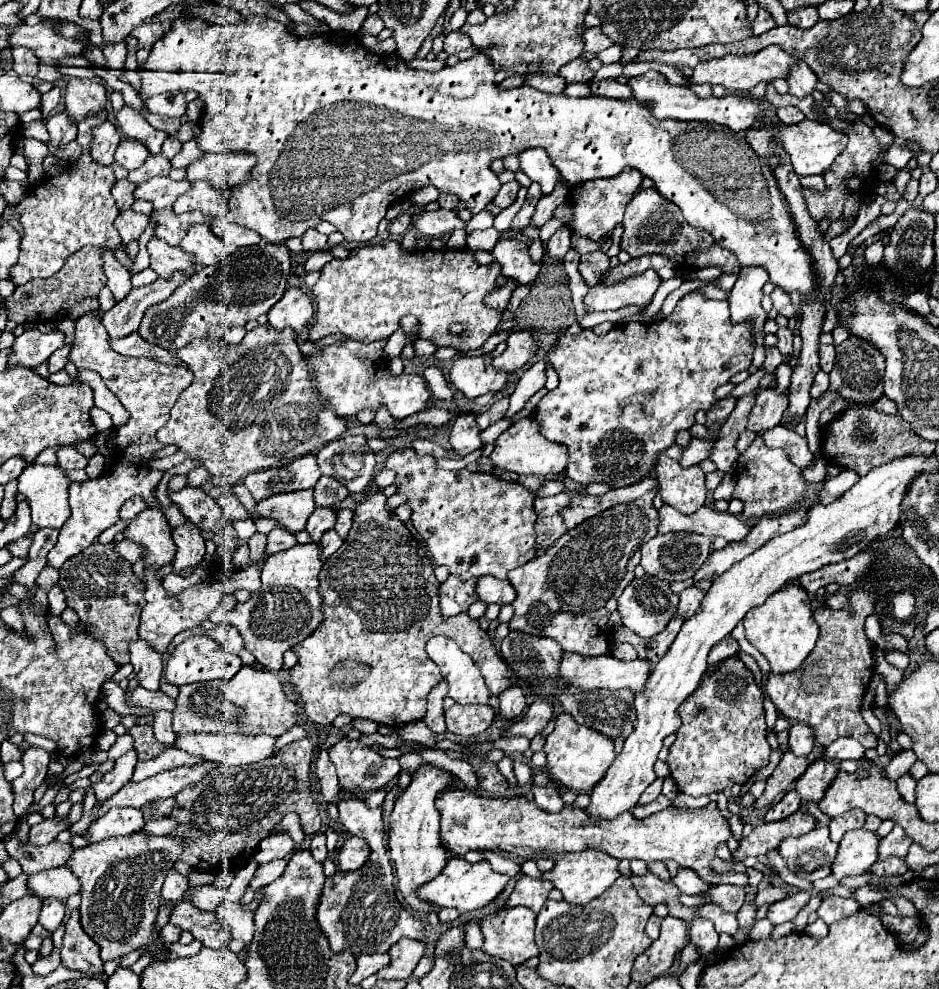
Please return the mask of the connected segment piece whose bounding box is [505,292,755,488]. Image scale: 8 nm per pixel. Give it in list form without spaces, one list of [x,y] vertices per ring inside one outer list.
[[[701,292],[683,296],[669,318],[649,324],[629,322],[613,328],[607,334],[591,334],[593,330],[583,330],[576,336],[561,337],[555,348],[525,370],[511,396],[505,418],[517,414],[525,402],[545,386],[545,368],[551,364],[559,376],[559,386],[537,404],[535,420],[541,426],[541,434],[555,444],[567,446],[569,460],[565,474],[571,480],[581,484],[605,482],[615,488],[643,480],[659,452],[675,442],[675,434],[693,426],[695,412],[701,408],[709,410],[717,402],[713,396],[715,388],[729,382],[733,374],[751,366],[755,350],[749,324],[731,322],[729,302],[705,298]]]

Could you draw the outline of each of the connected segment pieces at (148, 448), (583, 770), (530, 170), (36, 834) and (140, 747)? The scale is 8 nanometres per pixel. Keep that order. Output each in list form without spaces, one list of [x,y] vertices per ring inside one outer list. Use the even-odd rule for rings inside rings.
[[[94,313],[83,314],[75,324],[75,346],[71,348],[69,360],[77,368],[89,368],[97,372],[107,388],[121,400],[125,410],[131,414],[131,420],[127,426],[119,428],[115,446],[121,450],[121,458],[113,472],[107,472],[103,478],[95,478],[83,484],[73,482],[69,488],[69,504],[71,504],[71,518],[67,520],[67,526],[61,528],[59,540],[55,548],[47,556],[47,566],[61,568],[65,560],[79,554],[79,550],[85,550],[91,546],[103,530],[119,522],[119,508],[125,500],[133,496],[141,496],[149,506],[159,508],[161,504],[151,494],[153,488],[163,478],[163,472],[151,470],[147,466],[147,460],[153,458],[153,452],[161,448],[161,444],[155,438],[155,432],[167,424],[169,410],[177,402],[179,394],[193,382],[191,370],[187,366],[171,368],[171,366],[159,366],[159,362],[151,362],[147,358],[129,358],[117,354],[109,346],[109,334],[105,332],[101,319]]]
[[[559,714],[555,718],[555,730],[553,734],[547,736],[543,750],[547,754],[549,776],[573,792],[591,792],[593,786],[599,782],[599,778],[605,776],[607,768],[615,760],[613,740],[599,734],[593,728],[577,724],[569,714]]]
[[[525,150],[523,154],[519,154],[519,162],[521,170],[541,186],[543,194],[551,194],[563,180],[555,166],[551,166],[545,150]]]
[[[51,818],[51,820],[43,820],[41,824],[35,824],[31,826],[31,832],[29,832],[29,844],[49,844],[57,838],[59,832],[63,830],[69,830],[71,824],[67,818]]]
[[[133,726],[127,730],[131,736],[133,736],[133,748],[137,752],[137,760],[143,762],[143,760],[151,760],[155,756],[159,756],[165,746],[161,746],[155,736],[153,736],[153,728],[151,726]]]

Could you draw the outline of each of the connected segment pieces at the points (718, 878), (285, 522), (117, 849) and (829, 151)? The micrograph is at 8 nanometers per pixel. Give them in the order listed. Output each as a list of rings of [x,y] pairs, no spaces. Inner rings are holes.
[[[445,790],[435,804],[437,804],[437,810],[441,810],[441,840],[447,842],[447,848],[457,856],[465,856],[469,850],[503,850],[521,858],[535,858],[535,856],[541,856],[543,852],[565,854],[565,852],[581,852],[587,848],[601,848],[617,860],[633,860],[633,858],[639,858],[645,862],[675,860],[679,866],[695,870],[699,878],[709,886],[711,884],[713,886],[715,884],[747,886],[747,874],[733,872],[733,870],[719,874],[709,866],[709,862],[715,858],[715,848],[721,842],[727,842],[727,838],[731,836],[729,822],[721,816],[717,806],[707,804],[705,808],[697,808],[697,810],[669,806],[667,810],[661,810],[659,814],[653,814],[643,820],[637,820],[635,816],[631,816],[631,812],[623,812],[613,820],[599,820],[599,818],[591,818],[587,810],[581,810],[581,808],[565,806],[561,812],[551,814],[551,812],[539,810],[535,802],[529,802],[523,796],[491,798],[491,796],[477,796],[467,790]]]
[[[313,490],[275,494],[257,502],[255,508],[263,518],[273,518],[285,530],[289,530],[291,534],[297,534],[305,530],[307,518],[315,510]]]
[[[143,832],[133,834],[131,838],[111,838],[103,840],[97,844],[89,844],[85,848],[77,848],[69,862],[67,868],[75,872],[75,876],[81,882],[81,926],[87,936],[93,938],[93,942],[101,948],[101,960],[117,960],[127,956],[133,950],[143,950],[143,954],[153,956],[155,960],[167,960],[167,944],[159,942],[161,930],[155,926],[157,918],[157,908],[161,904],[161,886],[165,882],[165,874],[173,868],[173,864],[179,860],[179,854],[183,852],[181,848],[183,842],[175,836],[147,836]]]
[[[803,120],[801,124],[793,124],[793,126],[785,126],[783,122],[775,122],[771,126],[765,128],[751,128],[745,132],[745,138],[749,142],[749,146],[767,160],[767,164],[771,168],[781,164],[779,152],[787,152],[791,158],[791,166],[795,170],[795,174],[799,176],[809,176],[809,174],[823,174],[831,162],[835,160],[835,156],[839,156],[843,152],[843,146],[847,146],[847,136],[839,130],[833,130],[829,124],[821,124],[817,120]]]

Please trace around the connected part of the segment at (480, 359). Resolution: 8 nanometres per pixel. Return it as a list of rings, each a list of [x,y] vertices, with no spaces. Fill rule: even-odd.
[[[459,356],[451,366],[451,382],[467,398],[497,394],[505,390],[509,374],[493,368],[493,356]]]

